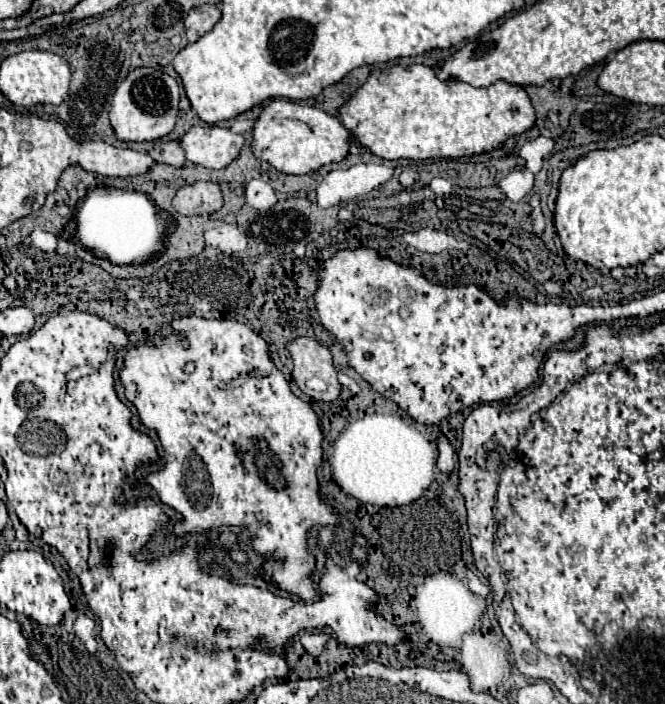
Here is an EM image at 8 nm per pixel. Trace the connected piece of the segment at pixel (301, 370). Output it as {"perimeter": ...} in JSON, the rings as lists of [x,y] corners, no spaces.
{"perimeter":[[[299,337],[289,343],[293,357],[293,379],[299,389],[317,401],[335,401],[341,393],[337,371],[327,347],[315,339]]]}

